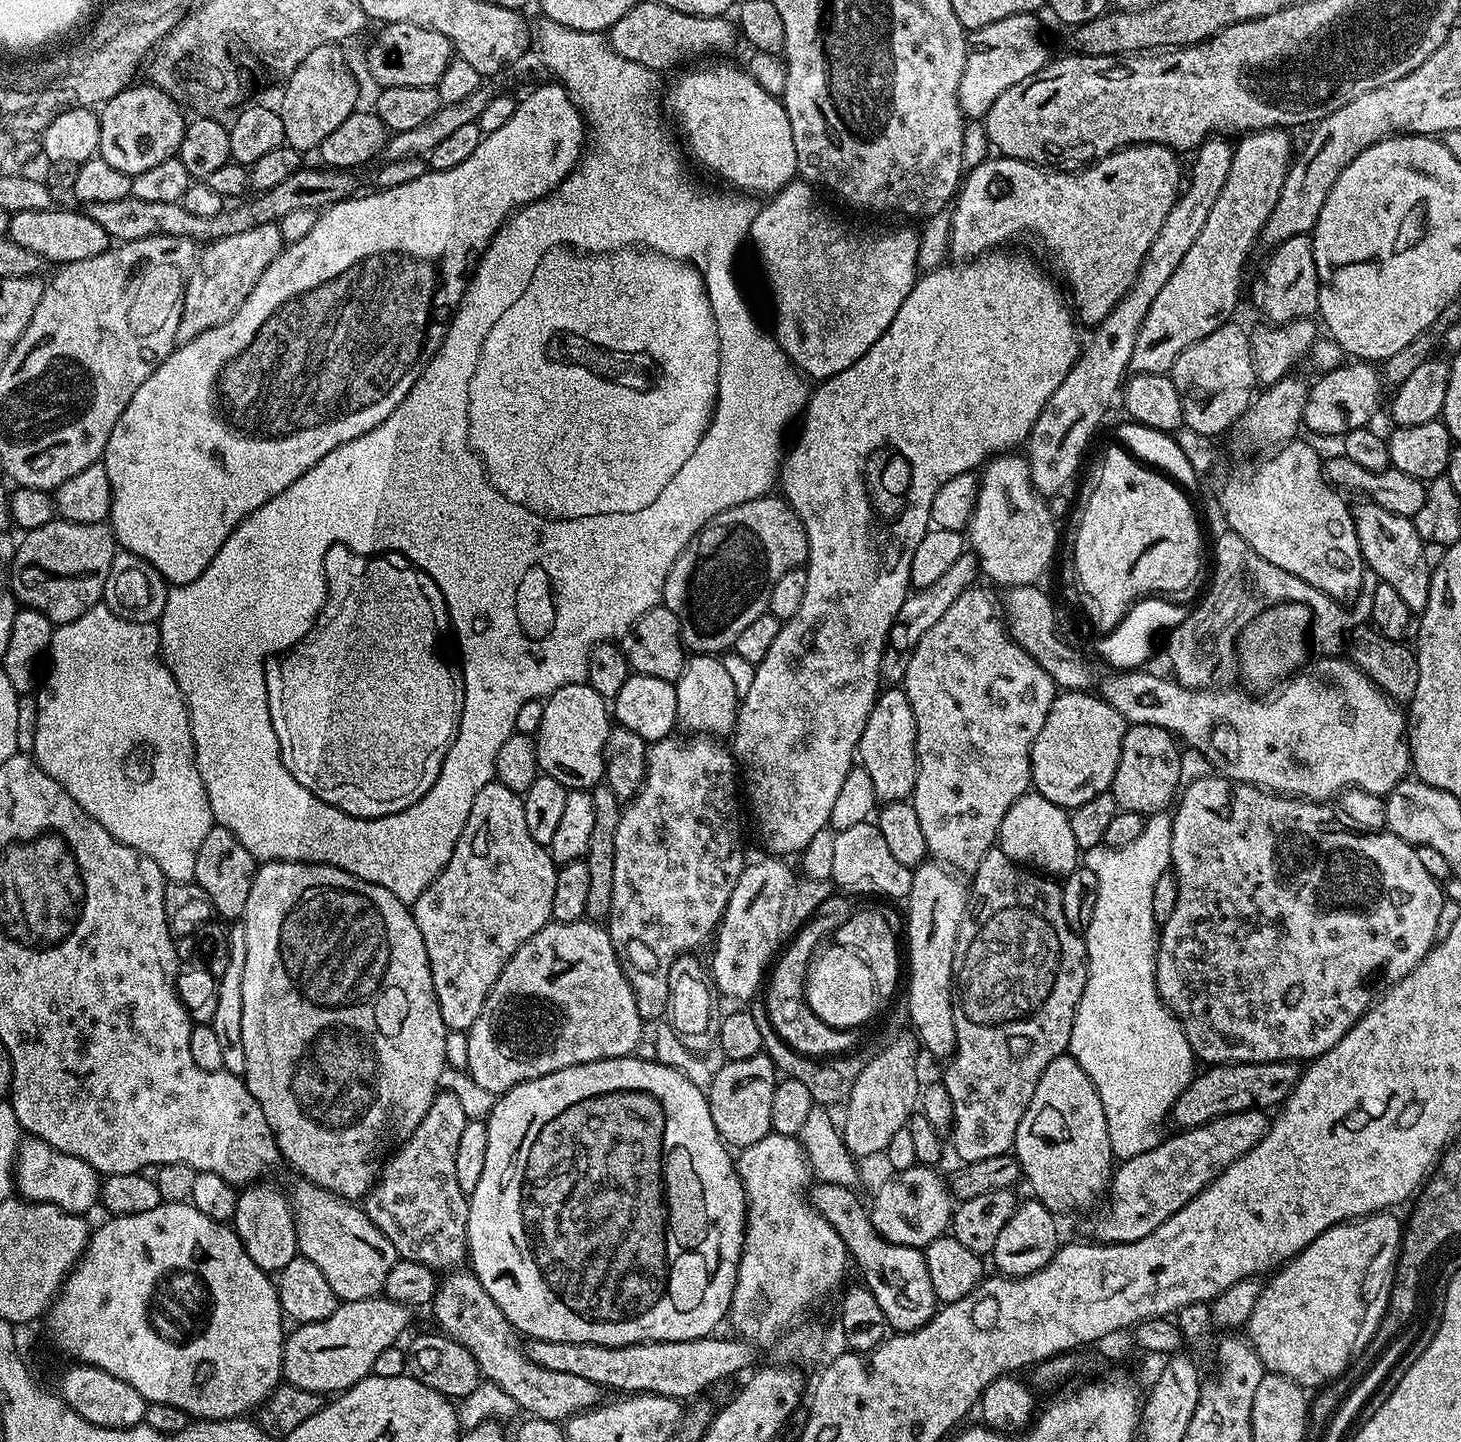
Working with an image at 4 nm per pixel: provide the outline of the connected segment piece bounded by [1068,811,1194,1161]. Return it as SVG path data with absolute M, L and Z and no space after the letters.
M1167 811L1155 812L1145 819L1142 834L1134 842L1117 848L1089 848L1082 856L1083 867L1094 870L1098 878L1098 902L1094 906L1094 918L1090 918L1090 926L1082 936L1088 955L1088 981L1076 1007L1068 1052L1086 1070L1090 1082L1094 1082L1094 1090L1098 1090L1098 1098L1102 1098L1112 1155L1117 1161L1146 1154L1146 1150L1160 1144L1159 1124L1169 1119L1174 1102L1188 1089L1194 1075L1190 1042L1156 989L1158 925L1153 907L1154 886L1169 871L1173 838L1171 815Z

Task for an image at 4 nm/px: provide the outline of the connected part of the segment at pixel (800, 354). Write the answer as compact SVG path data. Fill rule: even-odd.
M803 178L791 180L781 192L759 205L752 223L750 244L760 255L768 288L772 291L772 304L776 307L774 335L780 348L805 377L823 382L842 374L858 358L882 338L882 334L894 322L894 314L906 294L918 279L919 231L912 228L855 228L839 220L816 197L817 189Z

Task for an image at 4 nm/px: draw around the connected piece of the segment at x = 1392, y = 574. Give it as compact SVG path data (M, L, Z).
M1363 503L1352 508L1352 517L1367 571L1379 583L1394 586L1394 590L1398 590L1398 595L1406 601L1406 606L1410 606L1412 613L1424 612L1430 598L1428 587L1432 581L1432 573L1426 566L1425 543L1421 540L1415 523L1407 516L1390 514L1390 510L1382 510L1382 506L1377 504Z

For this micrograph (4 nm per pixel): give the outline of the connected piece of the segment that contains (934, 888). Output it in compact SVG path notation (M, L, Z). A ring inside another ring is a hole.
M925 862L912 869L912 885L906 897L908 904L908 948L906 944L906 993L910 1002L910 1028L917 1041L924 1044L941 1062L956 1051L954 1030L954 977L952 963L956 953L956 939L960 923L970 903L970 888L953 869L939 862Z

